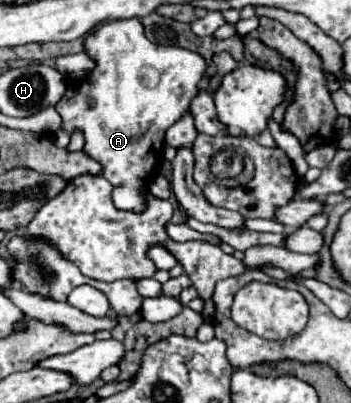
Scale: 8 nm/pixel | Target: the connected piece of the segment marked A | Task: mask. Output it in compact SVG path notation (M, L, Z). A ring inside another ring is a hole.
M119 19L107 21L97 31L89 33L83 41L85 53L95 61L95 67L73 87L67 87L67 93L55 105L63 123L61 129L67 133L81 131L85 139L83 153L95 159L101 165L99 175L115 185L115 207L119 211L145 211L145 195L147 185L153 177L159 175L159 165L163 161L163 137L165 131L181 119L185 107L189 107L189 99L197 95L199 81L205 73L205 59L201 55L193 55L193 51L181 51L181 47L159 47L145 37L145 27L141 19ZM145 67L151 67L157 73L143 73Z

